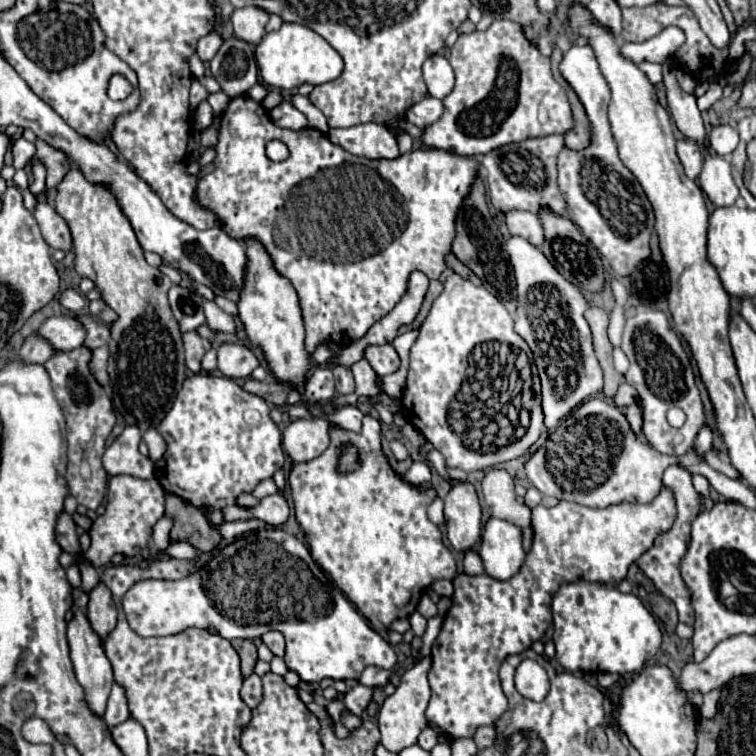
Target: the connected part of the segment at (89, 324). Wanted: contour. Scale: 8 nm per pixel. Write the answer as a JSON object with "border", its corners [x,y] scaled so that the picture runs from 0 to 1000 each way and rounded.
{"border":[[[103,417],[103,422],[106,422],[106,425],[114,430],[116,443],[114,443],[111,456],[114,456],[116,462],[127,462],[127,459],[140,456],[140,451],[143,451],[143,446],[146,446],[143,433],[130,430],[130,427],[127,427],[127,425],[122,425],[116,417]]]}

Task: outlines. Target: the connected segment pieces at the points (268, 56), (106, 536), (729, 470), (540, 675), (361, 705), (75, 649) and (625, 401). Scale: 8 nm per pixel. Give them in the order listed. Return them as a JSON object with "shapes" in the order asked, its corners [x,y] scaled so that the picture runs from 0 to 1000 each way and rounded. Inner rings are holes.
{"shapes":[[[[373,30],[368,41],[352,44],[339,62],[339,83],[347,107],[368,118],[392,118],[399,110],[426,112],[442,107],[455,91],[455,81],[447,67],[429,49],[397,30]]],[[[153,628],[143,639],[143,665],[135,684],[122,692],[119,710],[122,721],[108,734],[99,735],[93,753],[87,753],[90,769],[95,776],[106,776],[106,755],[103,743],[115,742],[126,751],[134,751],[146,743],[151,731],[161,734],[183,734],[193,729],[196,710],[201,708],[201,697],[209,687],[217,684],[217,649],[206,634],[183,634],[175,628]]],[[[942,593],[933,602],[933,610],[943,620],[958,626],[958,628],[968,634],[979,635],[979,627],[974,623],[974,620],[968,619],[964,604],[960,599],[952,602]]],[[[693,872],[683,885],[683,911],[704,927],[717,927],[728,911],[722,888],[709,874]]],[[[468,906],[458,919],[455,919],[455,938],[466,940],[468,946],[479,946],[487,930],[492,927],[492,909],[484,906]]],[[[106,806],[98,808],[98,821],[90,824],[90,851],[93,851],[93,869],[95,869],[95,877],[98,877],[101,898],[111,909],[111,917],[114,917],[111,925],[114,925],[119,940],[124,940],[130,948],[138,948],[140,927],[143,927],[143,919],[146,919],[146,909],[151,903],[151,898],[148,898],[148,880],[146,880],[146,874],[143,874],[143,869],[138,864],[135,848],[119,832],[114,811],[106,808]]],[[[823,507],[820,515],[817,515],[817,520],[812,522],[812,533],[815,533],[817,538],[831,538],[831,536],[836,536],[839,530],[841,530],[841,517],[839,517],[839,512],[831,509],[831,507]]]]}

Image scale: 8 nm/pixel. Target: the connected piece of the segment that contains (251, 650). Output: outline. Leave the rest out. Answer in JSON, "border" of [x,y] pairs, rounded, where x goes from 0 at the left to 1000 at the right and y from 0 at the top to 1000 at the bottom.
{"border":[[[310,845],[307,853],[320,872],[320,893],[328,896],[336,888],[336,880],[339,880],[339,872],[341,872],[339,869],[339,853],[331,845]]]}

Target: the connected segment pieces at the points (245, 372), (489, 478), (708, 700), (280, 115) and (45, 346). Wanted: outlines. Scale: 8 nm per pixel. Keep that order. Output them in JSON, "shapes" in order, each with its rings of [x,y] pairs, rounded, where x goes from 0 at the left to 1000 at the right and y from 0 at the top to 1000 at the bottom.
{"shapes":[[[[294,454],[288,462],[288,488],[294,496],[317,501],[331,499],[331,493],[344,483],[336,464],[323,454]]],[[[648,620],[638,636],[640,663],[648,671],[651,684],[680,692],[683,697],[701,697],[701,673],[696,668],[683,665],[680,639],[672,623]]],[[[944,911],[939,917],[931,917],[931,930],[929,930],[929,948],[939,951],[947,946],[947,935],[950,935],[950,922],[952,922],[952,914]]],[[[373,134],[370,139],[365,139],[360,147],[357,147],[357,155],[360,160],[368,165],[368,168],[376,168],[376,171],[402,171],[407,165],[402,149],[397,149],[384,134]]],[[[48,438],[34,446],[34,451],[32,451],[29,462],[26,462],[26,472],[29,472],[32,478],[37,478],[37,480],[50,480],[50,483],[61,480],[69,467],[71,467],[71,459],[69,459],[61,448],[56,448]]]]}

